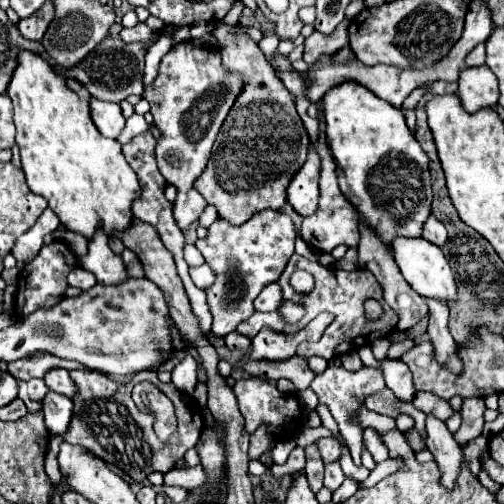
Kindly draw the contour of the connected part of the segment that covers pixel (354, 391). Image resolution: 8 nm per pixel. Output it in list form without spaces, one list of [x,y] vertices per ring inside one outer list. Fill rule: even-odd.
[[[328,367],[323,373],[317,375],[312,381],[310,387],[316,391],[318,399],[322,403],[326,403],[330,407],[330,413],[334,415],[336,423],[338,423],[338,429],[340,429],[340,435],[346,439],[348,447],[350,447],[350,453],[352,453],[352,459],[356,465],[362,465],[360,463],[360,449],[362,449],[362,427],[356,423],[356,421],[350,421],[350,413],[364,407],[364,397],[366,395],[372,395],[372,393],[378,393],[382,391],[386,385],[384,385],[384,375],[378,367],[362,367],[360,371],[356,373],[350,373],[346,371],[344,367]]]

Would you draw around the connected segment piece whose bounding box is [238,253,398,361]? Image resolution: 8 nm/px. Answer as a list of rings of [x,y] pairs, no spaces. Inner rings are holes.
[[[294,253],[294,255],[290,257],[290,261],[288,261],[288,265],[286,265],[286,269],[284,269],[284,273],[282,273],[282,277],[278,279],[278,285],[282,287],[282,299],[284,299],[284,301],[286,301],[286,299],[290,299],[290,301],[300,301],[300,297],[298,297],[298,295],[292,291],[292,287],[290,287],[290,275],[292,275],[296,269],[304,269],[304,271],[312,273],[314,279],[316,279],[314,291],[312,291],[308,297],[304,297],[304,317],[302,317],[296,325],[288,325],[288,323],[280,317],[280,311],[254,313],[248,321],[244,321],[244,323],[238,325],[238,333],[240,333],[240,335],[252,339],[264,325],[274,327],[276,331],[282,331],[282,333],[296,333],[296,331],[300,331],[306,323],[310,323],[318,313],[330,311],[330,313],[336,315],[336,319],[334,319],[334,323],[324,331],[322,339],[320,339],[318,343],[300,343],[300,345],[298,345],[298,355],[300,355],[300,357],[318,355],[318,357],[324,357],[326,361],[330,361],[330,359],[336,359],[338,355],[344,355],[344,353],[348,353],[348,351],[356,351],[356,347],[366,345],[366,343],[370,343],[370,341],[374,341],[374,339],[378,339],[378,337],[386,337],[390,331],[396,329],[398,317],[396,317],[396,313],[384,303],[382,287],[380,287],[380,283],[376,281],[376,277],[374,277],[368,269],[356,269],[356,271],[350,271],[350,273],[348,273],[348,271],[340,271],[340,269],[326,269],[326,267],[322,267],[322,265],[318,265],[318,263],[312,263],[312,261],[308,261],[308,259],[304,259],[304,257],[300,257],[300,255]],[[366,299],[376,299],[376,301],[380,301],[380,305],[382,305],[382,309],[384,309],[384,313],[382,313],[376,321],[368,321],[368,319],[366,319],[366,313],[364,313],[364,301],[366,301]]]

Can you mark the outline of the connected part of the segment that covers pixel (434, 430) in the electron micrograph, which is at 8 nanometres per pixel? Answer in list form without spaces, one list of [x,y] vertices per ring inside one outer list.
[[[432,415],[426,417],[426,443],[428,443],[428,449],[436,457],[436,463],[440,465],[442,485],[452,489],[458,479],[458,473],[460,473],[462,449],[454,441],[452,433],[446,429],[446,423]]]

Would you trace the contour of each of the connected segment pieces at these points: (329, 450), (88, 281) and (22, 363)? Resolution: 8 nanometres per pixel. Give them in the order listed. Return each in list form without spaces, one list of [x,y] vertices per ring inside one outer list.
[[[318,439],[318,449],[322,453],[324,463],[338,461],[340,455],[342,455],[342,449],[340,449],[340,445],[338,445],[336,439]]]
[[[74,267],[74,269],[70,271],[70,275],[68,275],[68,285],[86,291],[86,289],[90,289],[92,285],[96,285],[96,277],[92,277],[92,273],[88,273],[88,271],[82,269],[82,267]]]
[[[34,353],[34,355],[28,355],[24,359],[18,359],[18,361],[12,361],[8,363],[8,373],[14,377],[14,379],[20,379],[20,381],[30,381],[34,377],[42,379],[46,375],[46,371],[54,369],[54,367],[64,367],[64,369],[82,369],[80,363],[74,363],[74,361],[66,361],[66,359],[58,359],[58,357],[50,357],[48,353]]]

